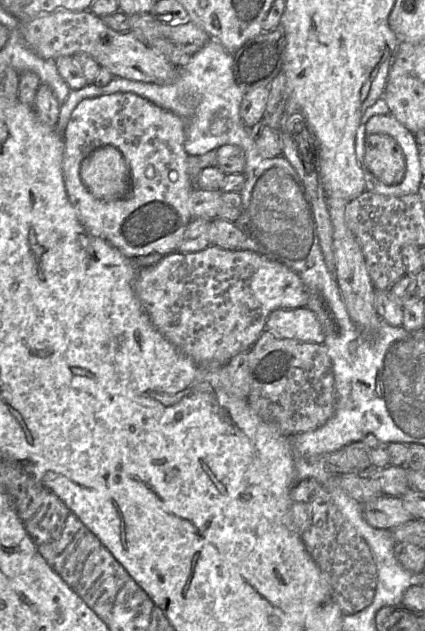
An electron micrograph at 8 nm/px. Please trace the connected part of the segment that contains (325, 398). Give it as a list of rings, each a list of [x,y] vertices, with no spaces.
[[[268,330],[249,349],[248,403],[265,422],[286,436],[317,429],[334,414],[336,391],[332,361],[324,344],[281,339]]]

